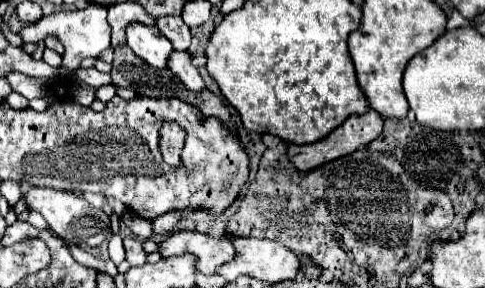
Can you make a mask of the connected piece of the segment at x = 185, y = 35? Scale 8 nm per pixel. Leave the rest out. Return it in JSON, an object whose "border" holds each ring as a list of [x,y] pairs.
{"border":[[[163,16],[157,20],[157,28],[161,30],[161,34],[165,34],[173,44],[173,50],[187,50],[191,46],[191,34],[189,28],[185,26],[185,22],[181,18],[169,18]]]}

